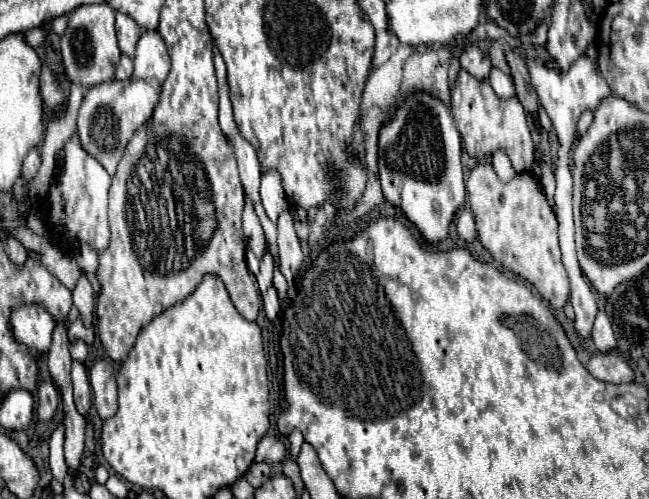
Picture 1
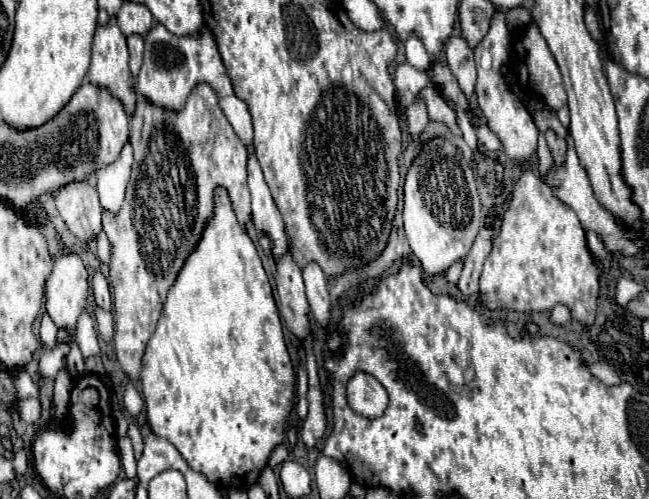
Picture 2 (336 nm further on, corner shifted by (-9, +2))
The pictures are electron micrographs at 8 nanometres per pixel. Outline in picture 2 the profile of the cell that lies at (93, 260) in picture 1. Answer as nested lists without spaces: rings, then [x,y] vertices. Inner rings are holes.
[[[87,180],[71,182],[53,192],[55,206],[67,228],[83,242],[91,242],[101,234],[101,206],[97,190]]]

